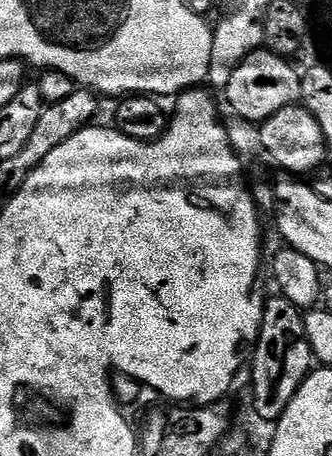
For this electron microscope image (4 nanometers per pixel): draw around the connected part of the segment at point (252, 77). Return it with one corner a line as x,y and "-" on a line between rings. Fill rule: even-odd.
259,49
248,56
229,78
224,88
225,102
234,109
236,114
253,122
261,123
280,109
295,106
302,100
302,78
290,64
269,49

